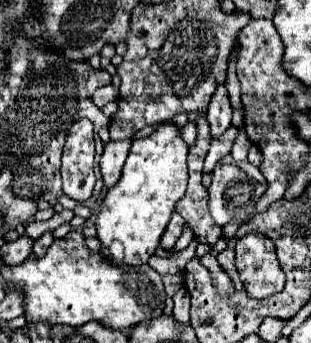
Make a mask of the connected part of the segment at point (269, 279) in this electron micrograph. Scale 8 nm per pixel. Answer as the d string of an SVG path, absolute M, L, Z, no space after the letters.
M249 232L237 240L235 266L249 298L263 300L281 292L285 286L275 246L259 232Z

